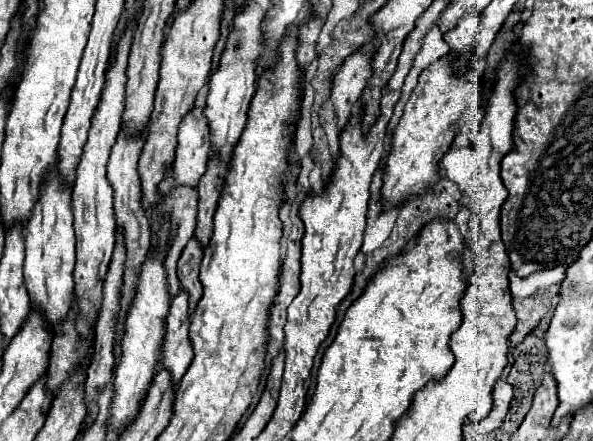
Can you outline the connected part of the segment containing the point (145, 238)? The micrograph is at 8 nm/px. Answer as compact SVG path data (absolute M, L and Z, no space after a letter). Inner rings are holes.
M145 132L141 134L141 138L127 138L121 134L115 146L111 148L111 158L107 166L107 178L109 178L109 184L113 186L115 224L121 226L121 232L125 238L125 250L127 250L125 282L121 288L121 302L119 302L119 314L117 314L117 342L113 350L115 360L121 356L121 326L125 326L125 310L129 310L129 302L133 302L133 270L137 270L137 266L145 262L145 254L149 254L149 246L151 246L151 230L149 230L147 214L141 210L141 182L137 174L137 162L139 162L143 144L145 144Z

